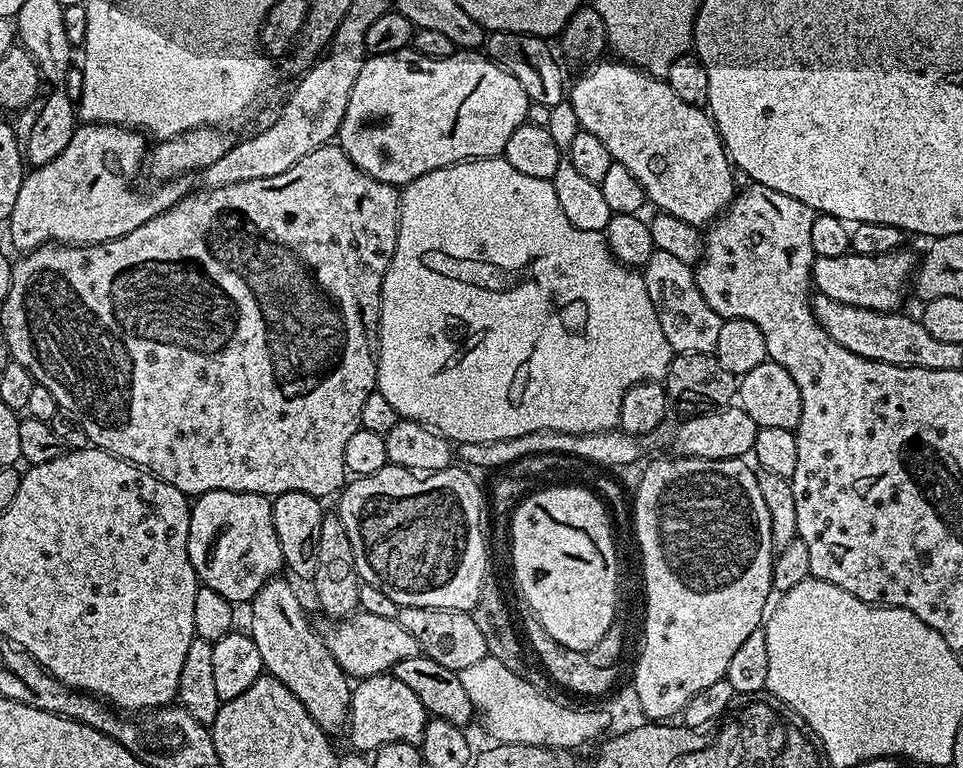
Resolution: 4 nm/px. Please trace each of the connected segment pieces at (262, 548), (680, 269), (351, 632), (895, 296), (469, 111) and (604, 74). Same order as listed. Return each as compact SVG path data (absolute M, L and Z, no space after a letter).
M214 490L195 497L191 505L190 534L188 535L188 553L190 566L194 566L197 581L203 587L222 594L232 605L247 605L266 586L266 582L284 568L282 546L278 546L278 534L274 530L272 500L262 494L249 492L231 492Z
M654 250L642 265L642 275L646 282L646 294L650 294L650 302L654 302L662 334L666 334L666 342L670 342L673 353L715 353L718 333L725 319L710 307L706 298L702 298L702 290L698 290L696 285L693 265L673 258L667 250Z
M355 611L350 616L337 619L323 633L324 644L334 654L334 662L342 666L349 678L363 678L387 673L398 662L421 655L418 642L407 630L402 630L399 619L378 618L378 614Z
M908 250L882 254L881 256L858 256L849 254L838 258L816 257L812 262L812 284L816 292L826 294L826 298L834 298L837 302L846 302L850 306L862 306L879 312L894 312L901 307L904 300L904 287L909 287L910 277L914 272L914 256Z
M411 47L402 48L365 59L362 70L358 70L358 78L354 78L354 90L350 90L346 112L342 114L338 143L350 162L370 178L403 186L414 182L414 178L422 178L422 174L461 164L464 160L499 157L506 142L510 142L510 134L526 123L529 103L518 78L487 55L453 54L439 60L426 58Z
M611 58L612 60L601 59L599 62L593 63L591 66L583 69L581 76L576 81L571 81L570 84L570 104L572 100L572 112L576 115L576 120L581 129L590 134L594 134L606 145L606 150L610 150L613 161L615 163L626 166L626 170L630 170L630 174L634 176L638 182L638 186L644 191L645 201L649 205L653 204L653 209L674 214L674 218L682 218L682 222L690 222L697 226L711 225L712 221L727 208L728 203L732 201L733 196L738 191L738 183L732 177L734 173L734 165L728 158L728 152L724 148L724 143L721 142L720 136L717 133L716 125L711 119L711 115L704 109L698 108L693 104L686 103L675 94L674 90L670 89L668 82L661 77L653 76L643 69L636 68L627 62L621 62L619 59Z

